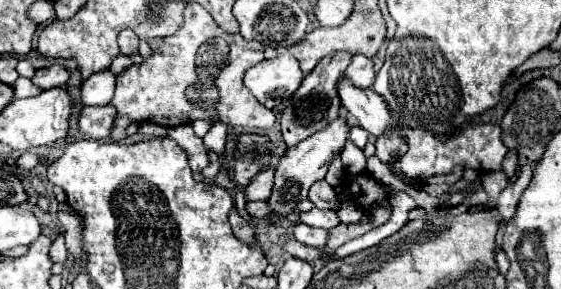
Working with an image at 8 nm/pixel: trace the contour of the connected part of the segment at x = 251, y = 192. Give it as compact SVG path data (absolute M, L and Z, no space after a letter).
M265 168L265 170L261 170L261 172L251 180L251 184L245 188L247 200L267 200L267 196L271 196L273 176L275 176L275 168Z

